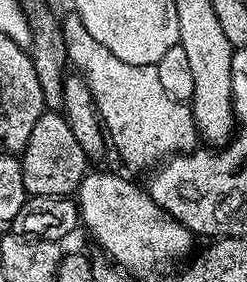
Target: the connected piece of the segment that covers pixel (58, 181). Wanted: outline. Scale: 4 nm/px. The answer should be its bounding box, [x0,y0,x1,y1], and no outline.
[21,111,89,197]

